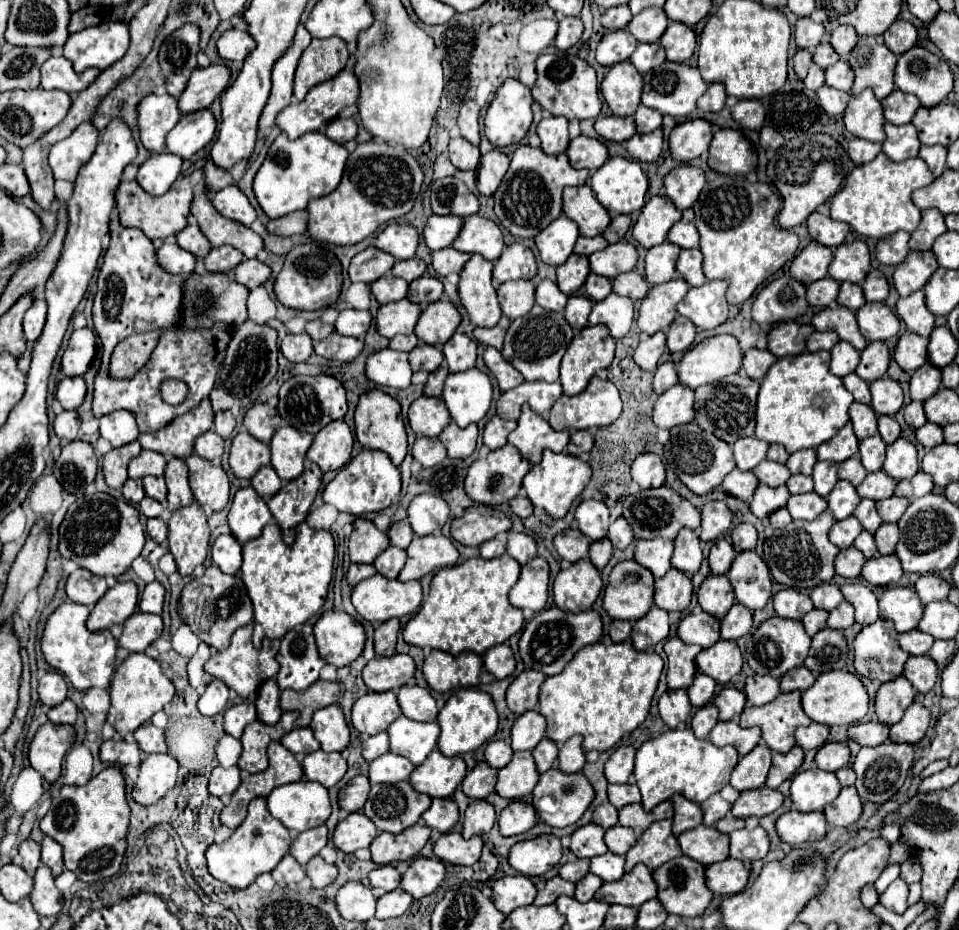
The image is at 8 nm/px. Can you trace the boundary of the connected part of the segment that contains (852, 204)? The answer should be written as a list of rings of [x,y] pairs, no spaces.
[[[880,152],[872,162],[852,170],[840,192],[830,202],[830,216],[850,224],[860,236],[870,238],[886,238],[898,230],[914,232],[914,228],[920,224],[920,210],[912,204],[910,194],[916,188],[928,186],[932,180],[934,176],[922,158],[892,162],[884,152]]]

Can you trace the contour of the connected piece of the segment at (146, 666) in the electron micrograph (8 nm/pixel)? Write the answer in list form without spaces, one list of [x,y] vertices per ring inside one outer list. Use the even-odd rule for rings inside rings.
[[[144,652],[130,654],[116,670],[110,686],[110,698],[112,706],[108,712],[108,722],[116,728],[116,732],[124,738],[128,732],[134,732],[138,726],[148,722],[154,712],[162,710],[174,696],[174,684],[164,674],[162,666],[146,656]]]

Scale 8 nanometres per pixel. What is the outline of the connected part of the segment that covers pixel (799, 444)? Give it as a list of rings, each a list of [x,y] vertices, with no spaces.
[[[802,352],[798,356],[780,358],[768,368],[762,378],[756,406],[756,438],[768,444],[782,444],[792,454],[802,448],[818,448],[822,442],[830,440],[848,420],[848,406],[854,402],[852,394],[844,388],[842,380],[828,370],[830,352]]]

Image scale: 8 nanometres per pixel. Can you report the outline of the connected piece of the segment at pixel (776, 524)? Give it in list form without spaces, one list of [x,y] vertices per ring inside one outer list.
[[[780,508],[780,510],[776,510],[772,516],[770,516],[770,526],[772,528],[784,528],[786,524],[790,524],[790,514],[788,514],[788,510],[786,508]]]

